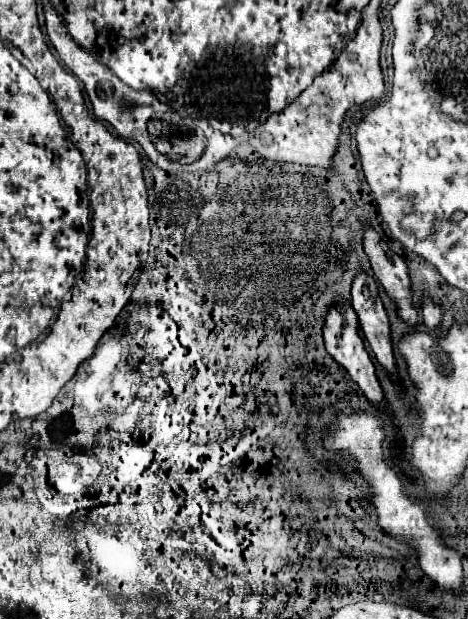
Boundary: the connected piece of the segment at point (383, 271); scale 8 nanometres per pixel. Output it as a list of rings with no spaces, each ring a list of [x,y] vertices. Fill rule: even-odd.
[[[371,229],[365,231],[363,247],[371,261],[373,275],[381,283],[389,299],[395,303],[397,315],[409,327],[415,327],[419,323],[419,315],[411,299],[411,277],[409,277],[407,263],[403,261],[401,255],[393,253],[389,245],[385,245],[381,237]]]

